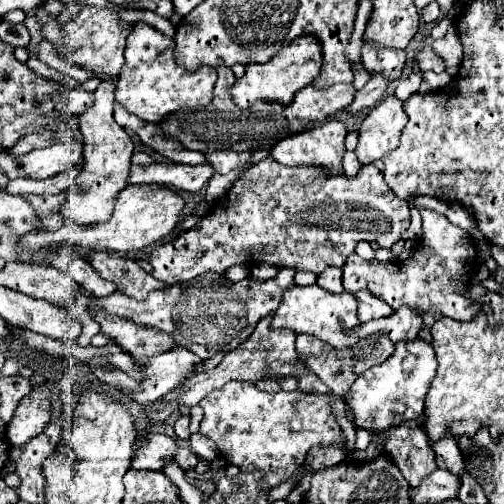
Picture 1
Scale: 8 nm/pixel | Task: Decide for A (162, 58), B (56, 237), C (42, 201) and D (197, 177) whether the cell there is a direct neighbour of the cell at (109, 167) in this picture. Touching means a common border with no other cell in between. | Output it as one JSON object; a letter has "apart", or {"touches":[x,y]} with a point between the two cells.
{"A":{"touches":[114,88]},"B":{"touches":[99,222]},"C":{"touches":[61,204]},"D":{"touches":[129,175]}}

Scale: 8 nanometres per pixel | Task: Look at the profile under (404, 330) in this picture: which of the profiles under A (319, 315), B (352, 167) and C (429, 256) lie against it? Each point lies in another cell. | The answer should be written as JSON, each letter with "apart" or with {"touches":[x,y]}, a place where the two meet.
{"A":{"touches":[355,332]},"B":"apart","C":{"touches":[417,311]}}

